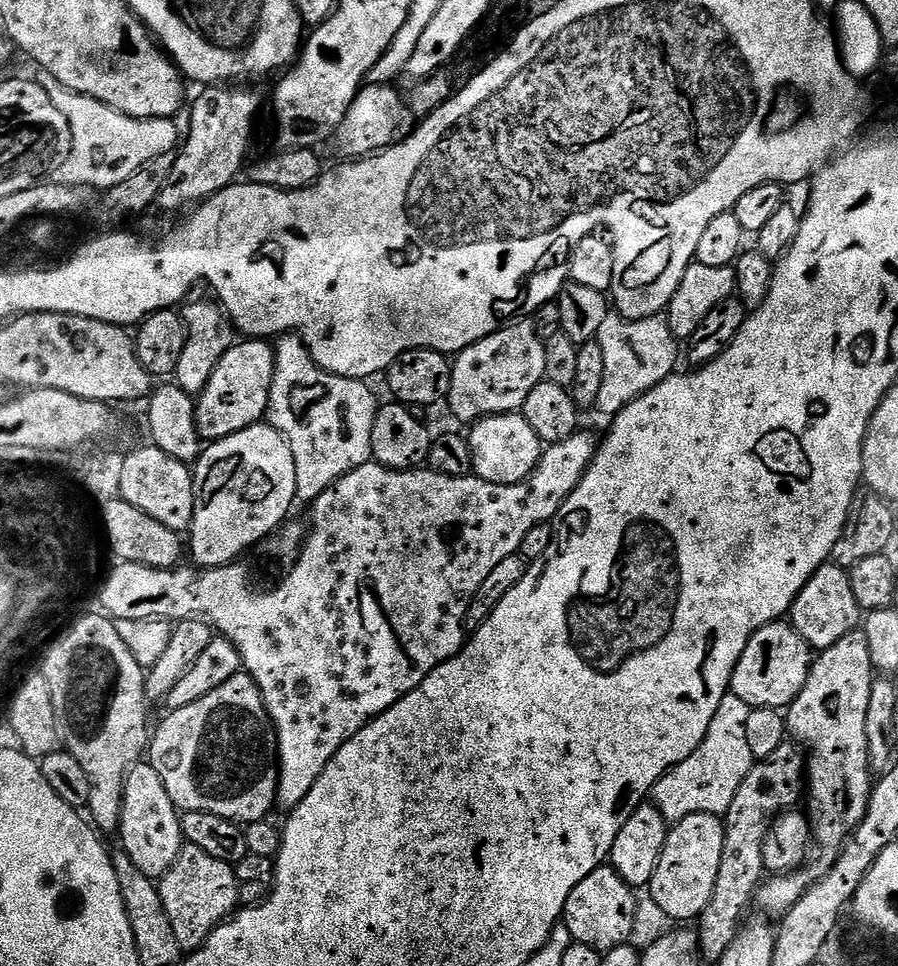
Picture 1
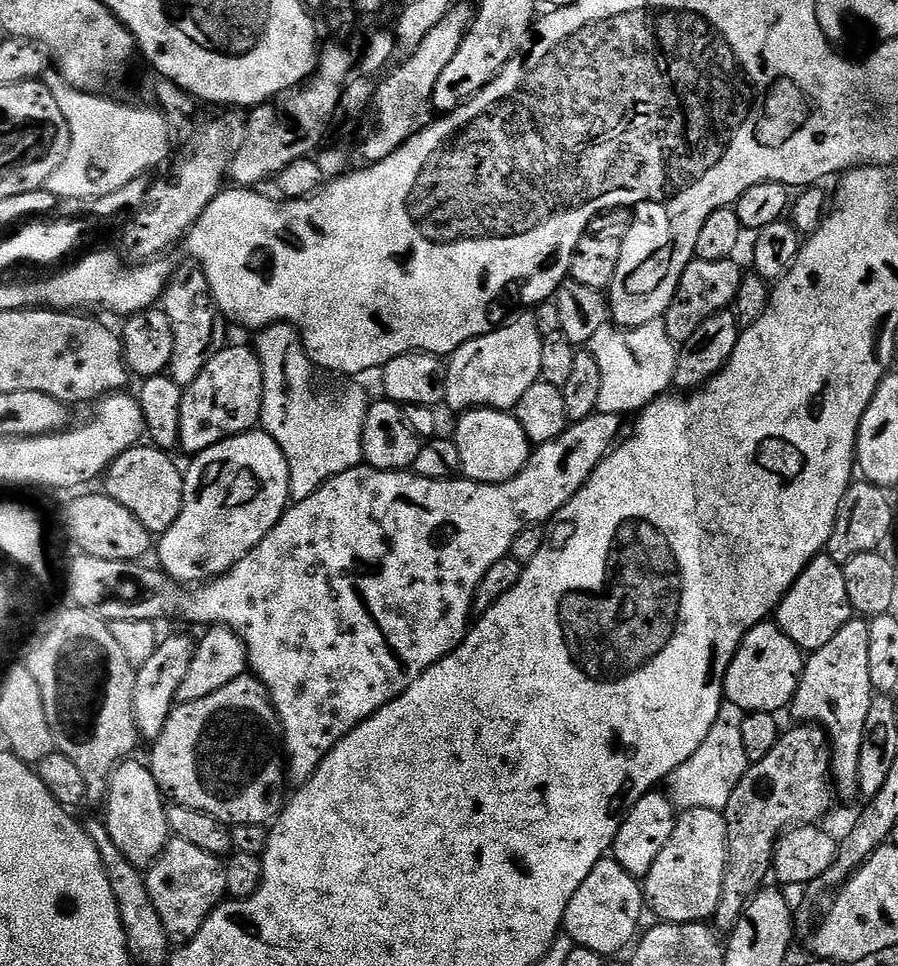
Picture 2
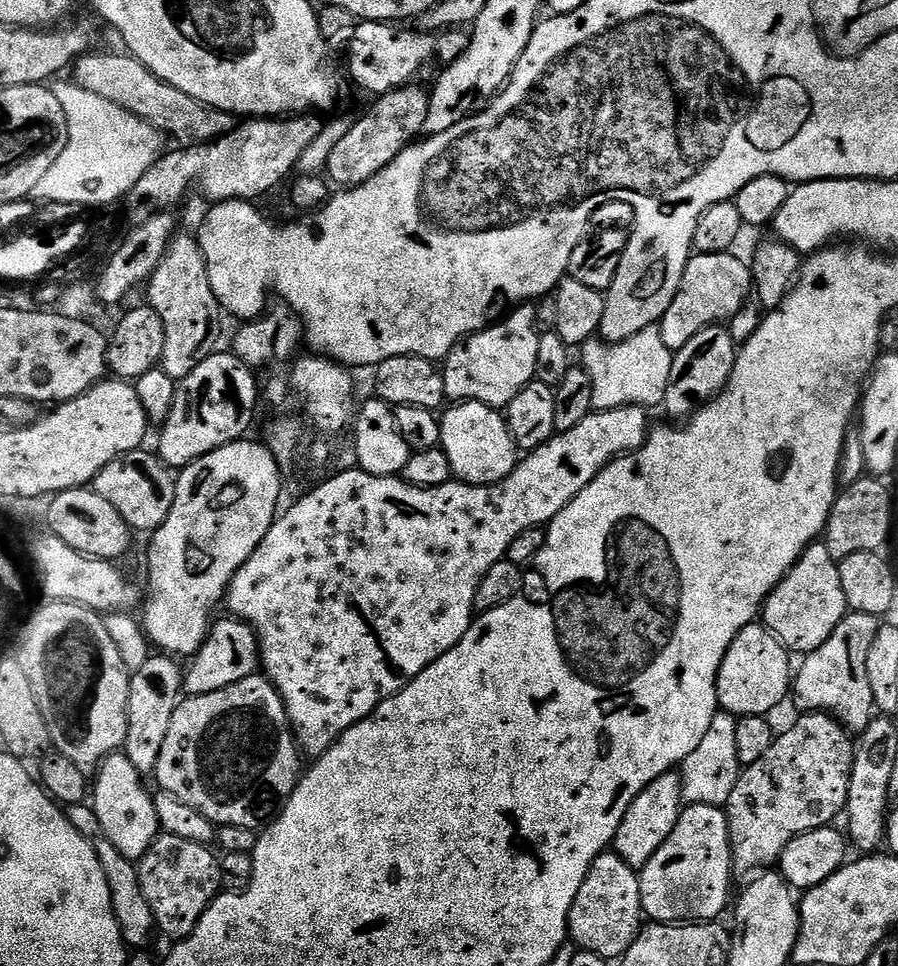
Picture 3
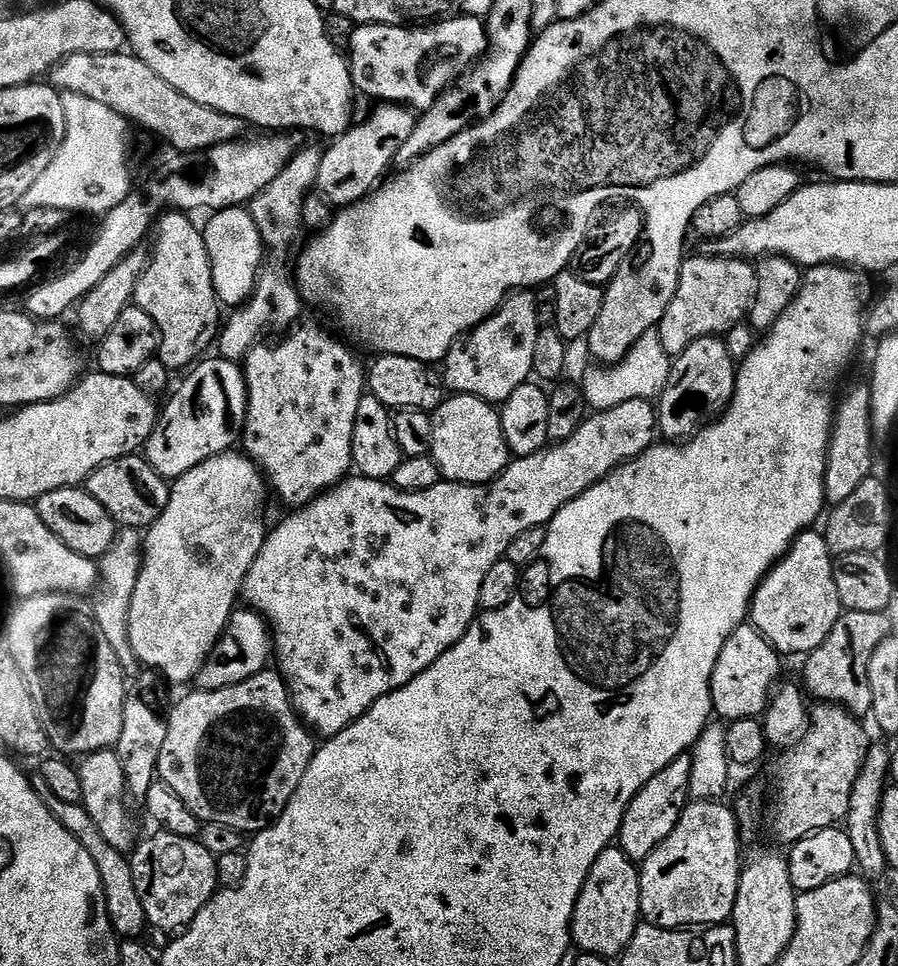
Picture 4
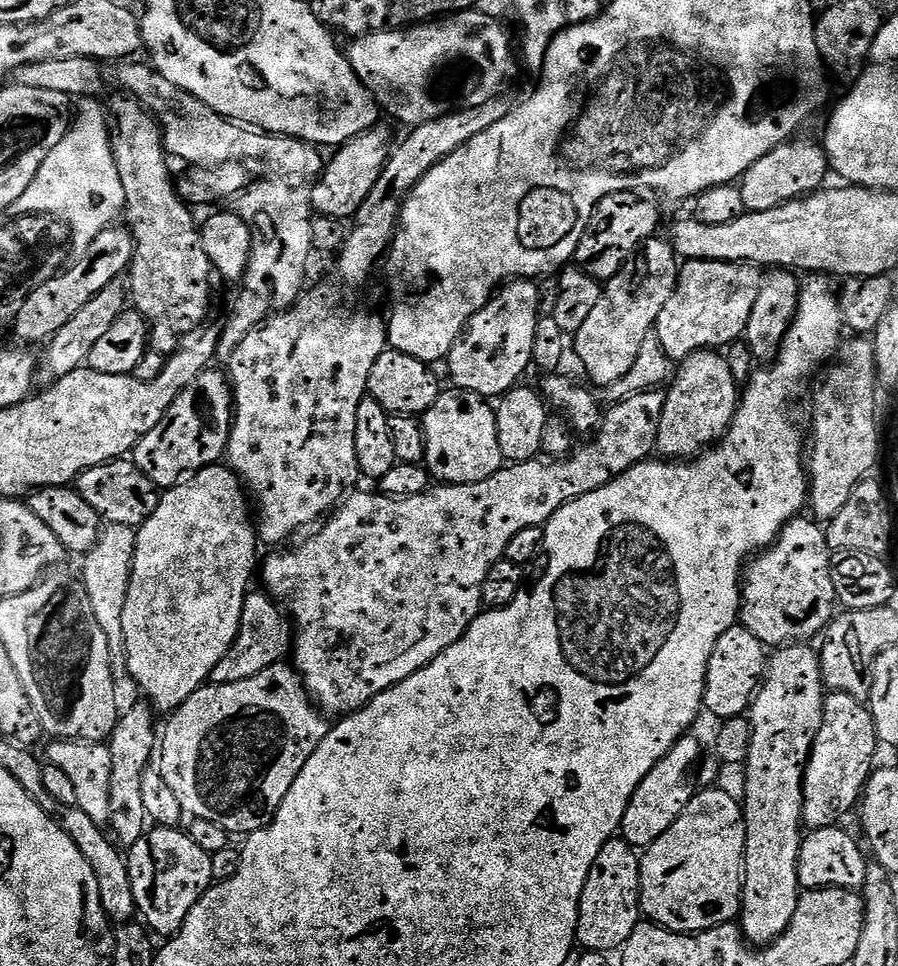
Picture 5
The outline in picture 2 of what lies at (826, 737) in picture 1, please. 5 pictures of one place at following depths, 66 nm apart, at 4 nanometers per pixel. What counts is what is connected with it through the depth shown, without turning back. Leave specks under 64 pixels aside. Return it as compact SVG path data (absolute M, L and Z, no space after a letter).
M853 618L826 642L826 646L819 648L805 659L804 673L800 676L800 685L790 705L790 712L797 716L797 721L808 726L819 726L828 733L830 741L830 759L832 761L831 783L835 791L844 796L856 796L858 786L858 754L862 750L862 734L866 730L866 714L872 705L874 689L870 682L870 630L868 620Z

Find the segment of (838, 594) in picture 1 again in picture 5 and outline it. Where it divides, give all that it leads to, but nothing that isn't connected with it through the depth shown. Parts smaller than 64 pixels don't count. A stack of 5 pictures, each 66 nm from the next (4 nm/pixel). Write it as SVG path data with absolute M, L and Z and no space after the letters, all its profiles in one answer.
M804 519L791 520L780 532L776 543L759 553L747 565L742 576L739 623L746 630L750 630L750 634L754 634L754 638L758 638L772 650L779 649L781 646L808 642L811 636L818 635L817 637L819 637L832 623L834 613L838 608L834 582L830 578L833 550L828 544L827 531L815 519Z

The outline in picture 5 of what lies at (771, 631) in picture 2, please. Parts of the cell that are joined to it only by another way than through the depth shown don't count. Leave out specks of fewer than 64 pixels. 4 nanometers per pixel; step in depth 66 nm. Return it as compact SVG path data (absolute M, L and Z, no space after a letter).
M737 626L726 630L722 638L718 638L718 646L714 646L714 654L710 654L710 662L706 670L704 683L703 707L708 708L717 716L717 721L729 720L732 716L743 716L749 711L750 705L764 679L766 671L766 645L750 630Z

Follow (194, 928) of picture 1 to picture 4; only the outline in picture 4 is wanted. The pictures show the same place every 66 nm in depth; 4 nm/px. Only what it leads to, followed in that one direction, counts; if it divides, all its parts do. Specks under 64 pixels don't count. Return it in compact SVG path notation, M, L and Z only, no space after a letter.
M163 830L139 841L130 853L132 873L134 874L134 890L138 890L138 899L142 901L142 910L146 910L146 918L151 927L160 932L179 934L189 928L194 918L211 902L218 891L218 870L216 857L206 850L196 838L182 838L178 834L170 834Z

